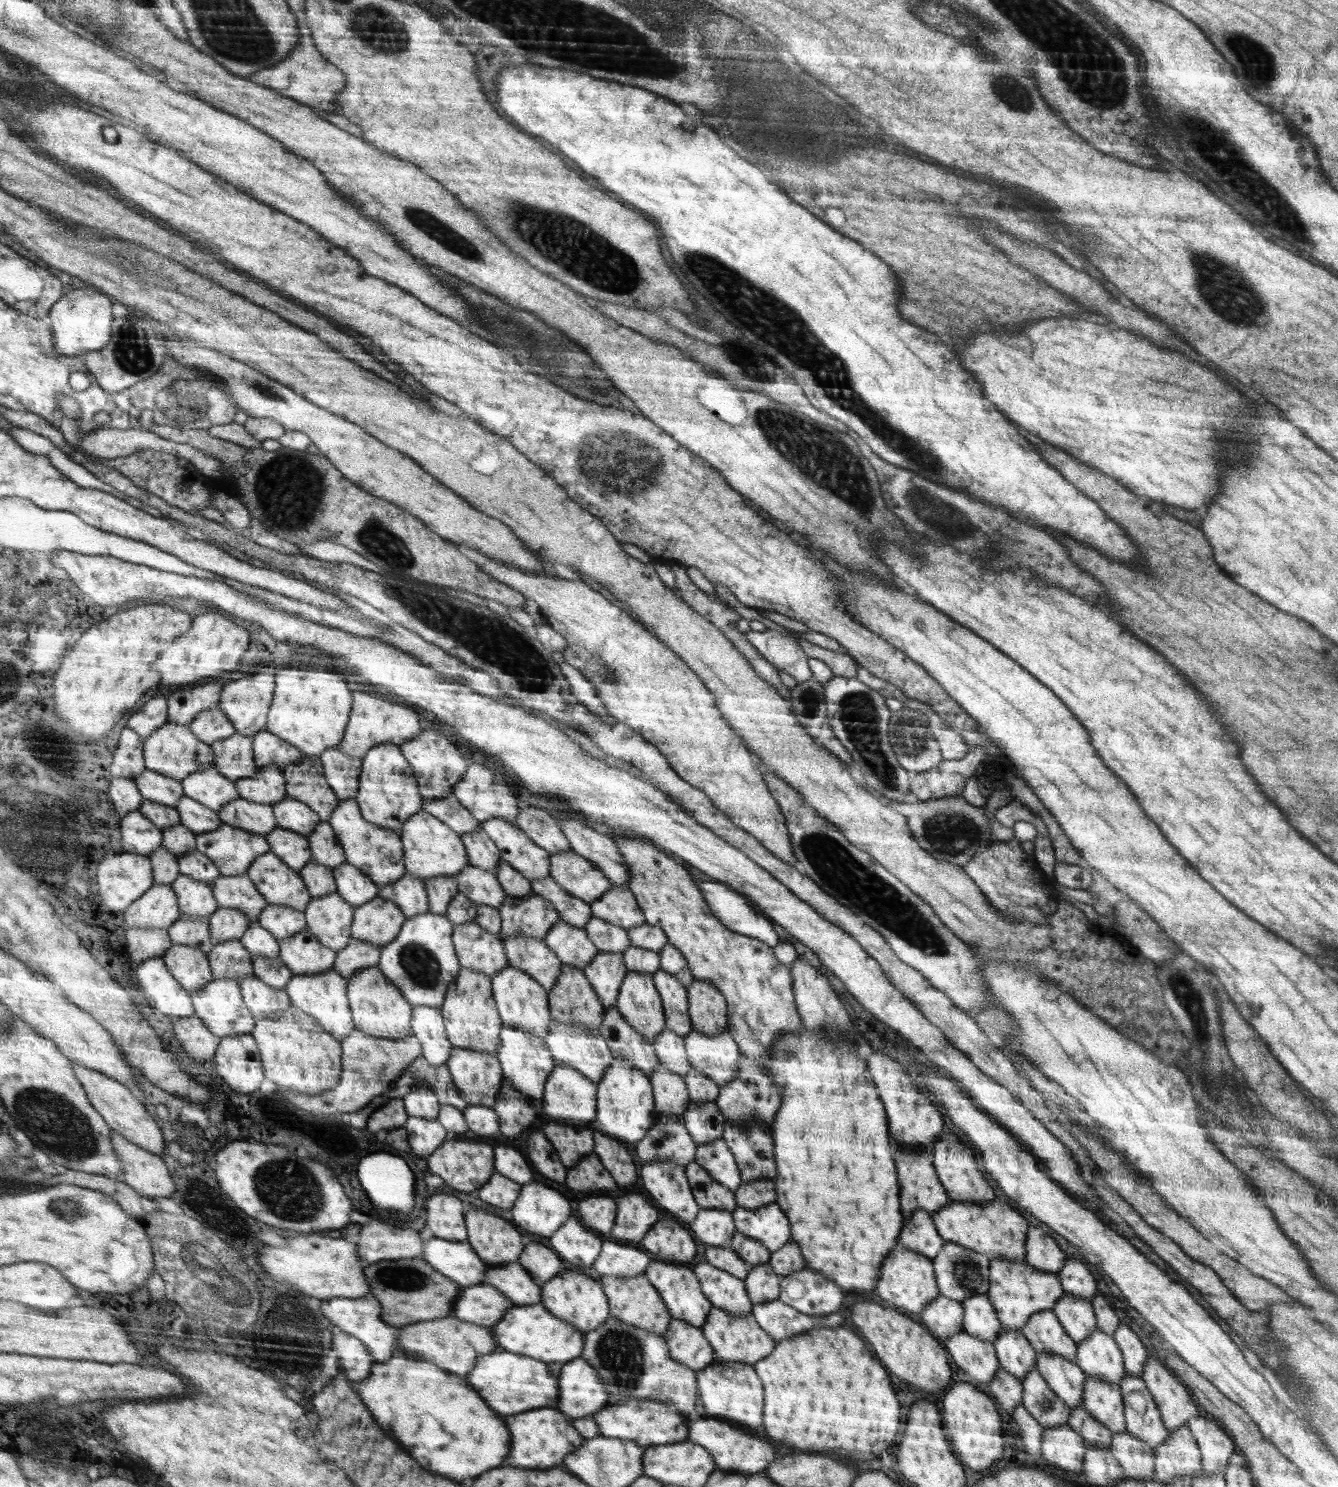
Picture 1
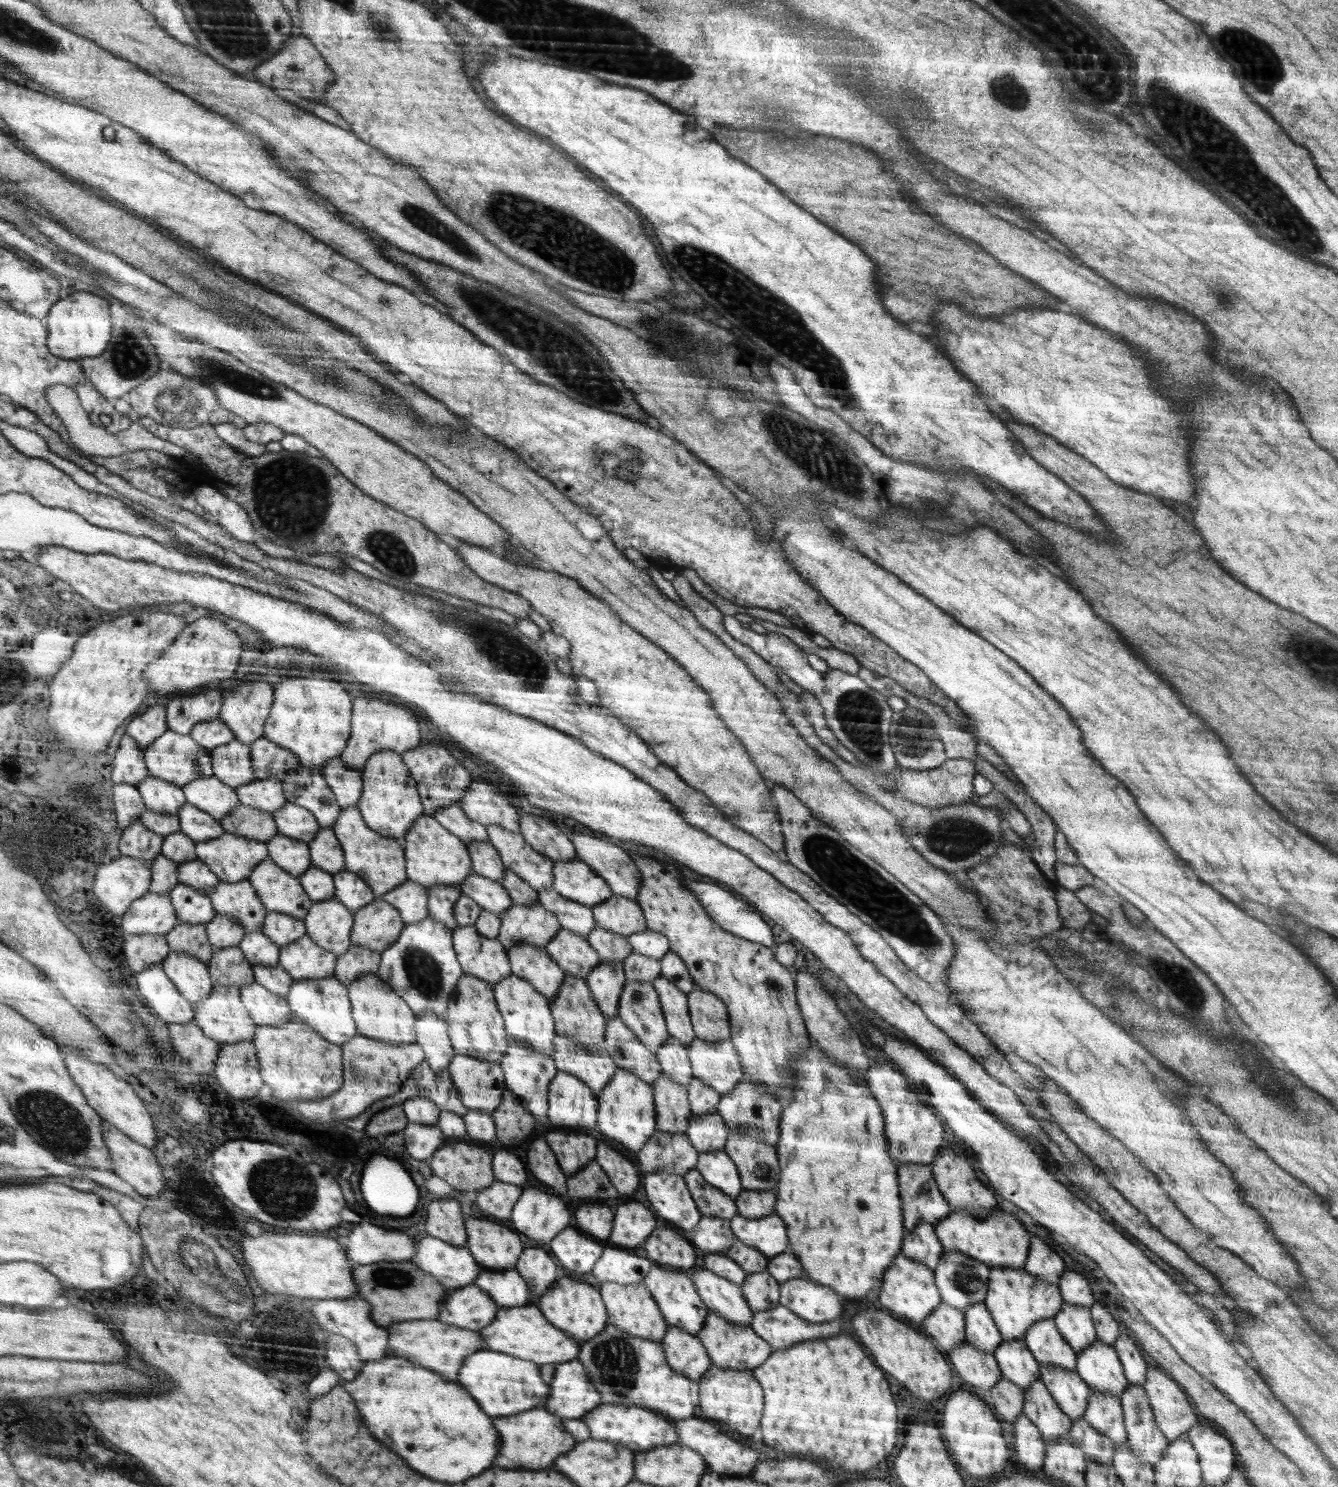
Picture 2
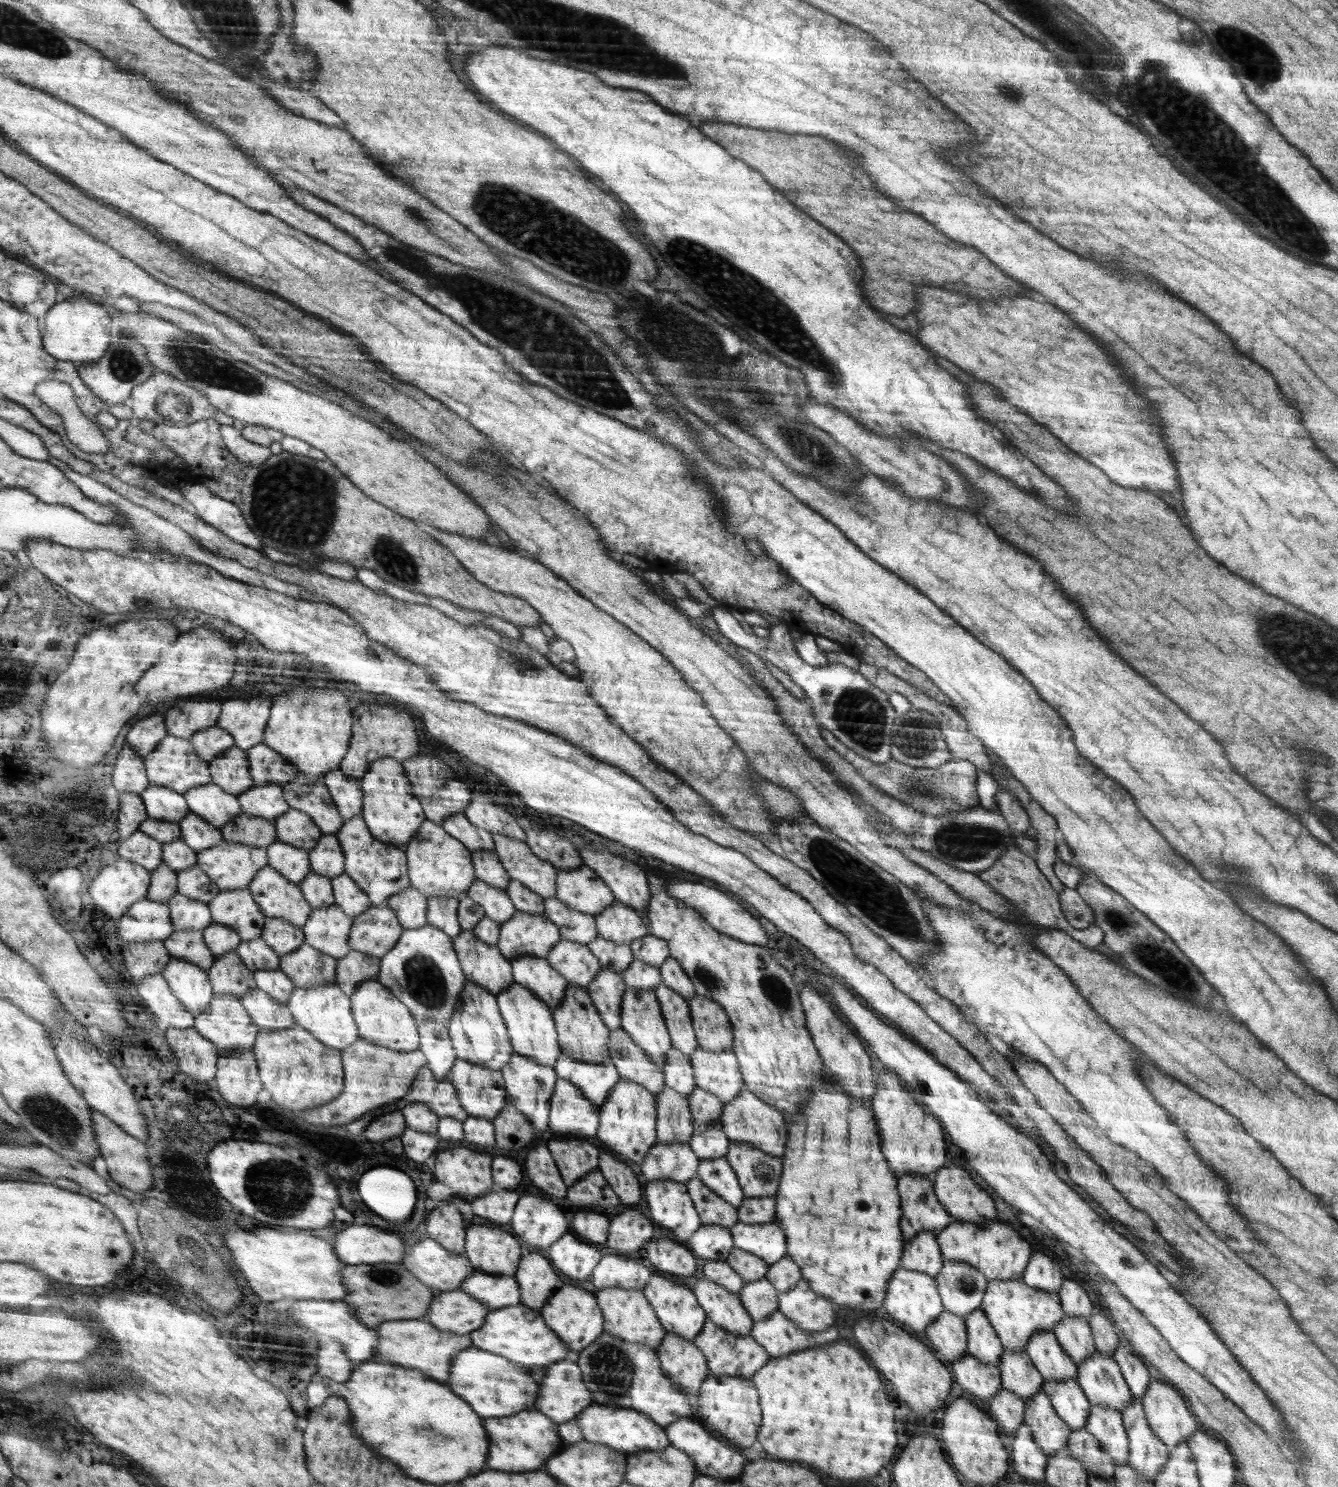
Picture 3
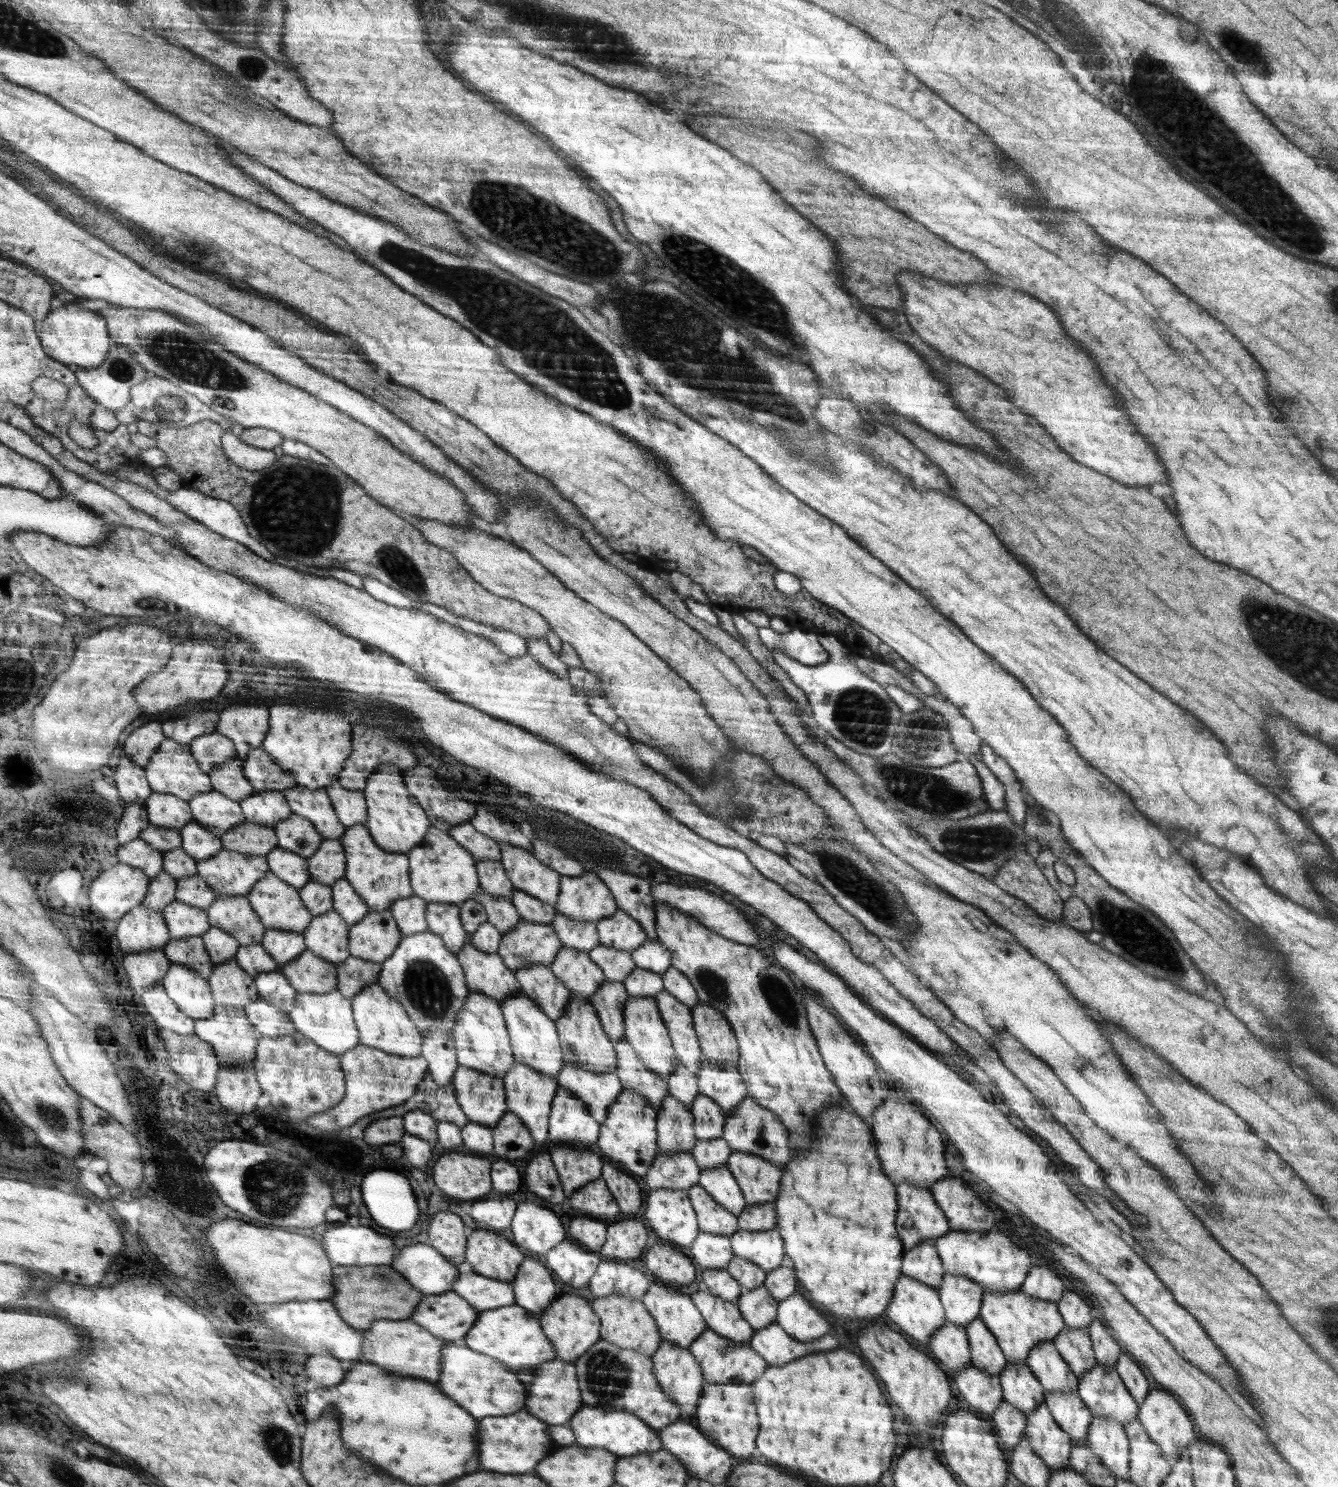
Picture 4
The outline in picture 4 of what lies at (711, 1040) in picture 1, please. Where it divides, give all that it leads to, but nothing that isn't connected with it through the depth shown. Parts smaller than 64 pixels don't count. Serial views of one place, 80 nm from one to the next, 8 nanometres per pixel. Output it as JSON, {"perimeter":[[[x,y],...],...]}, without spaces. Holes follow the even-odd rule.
{"perimeter":[[[708,1057],[703,1058],[703,1065],[696,1073],[699,1092],[720,1106],[724,1116],[728,1116],[732,1109],[737,1109],[748,1097],[747,1085],[738,1069],[738,1063],[726,1061],[723,1065],[715,1065]]]}

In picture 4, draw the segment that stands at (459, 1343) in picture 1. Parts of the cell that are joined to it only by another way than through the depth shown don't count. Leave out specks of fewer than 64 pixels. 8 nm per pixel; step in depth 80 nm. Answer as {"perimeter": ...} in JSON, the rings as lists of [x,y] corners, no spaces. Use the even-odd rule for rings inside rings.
{"perimeter":[[[410,1319],[390,1321],[380,1320],[372,1323],[370,1330],[364,1334],[363,1356],[360,1362],[374,1364],[382,1370],[396,1372],[406,1378],[419,1378],[436,1382],[441,1378],[440,1359],[441,1352],[447,1346],[446,1339],[434,1338],[428,1330],[424,1330],[418,1323]]]}

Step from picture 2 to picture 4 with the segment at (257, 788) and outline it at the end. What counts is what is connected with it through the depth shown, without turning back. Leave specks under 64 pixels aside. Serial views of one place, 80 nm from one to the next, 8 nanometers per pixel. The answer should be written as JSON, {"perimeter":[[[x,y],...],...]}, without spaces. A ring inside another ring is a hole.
{"perimeter":[[[255,790],[241,801],[241,806],[248,822],[273,829],[293,812],[286,796],[279,790]]]}

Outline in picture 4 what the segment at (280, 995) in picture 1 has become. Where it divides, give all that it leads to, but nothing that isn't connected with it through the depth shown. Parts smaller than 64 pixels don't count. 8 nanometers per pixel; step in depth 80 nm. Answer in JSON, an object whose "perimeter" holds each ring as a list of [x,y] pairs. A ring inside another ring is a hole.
{"perimeter":[[[260,996],[256,997],[250,1005],[243,1006],[243,1009],[256,1030],[260,1031],[261,1036],[284,1036],[296,1031],[289,1015],[279,1011]]]}

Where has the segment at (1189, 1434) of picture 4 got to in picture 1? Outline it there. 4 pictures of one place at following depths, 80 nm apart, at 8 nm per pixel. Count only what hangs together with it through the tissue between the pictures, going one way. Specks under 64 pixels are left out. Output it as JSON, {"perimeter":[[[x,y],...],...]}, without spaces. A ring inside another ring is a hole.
{"perimeter":[[[1147,1357],[1141,1377],[1153,1396],[1168,1434],[1174,1434],[1191,1418],[1199,1416],[1199,1407],[1189,1390],[1158,1359]]]}

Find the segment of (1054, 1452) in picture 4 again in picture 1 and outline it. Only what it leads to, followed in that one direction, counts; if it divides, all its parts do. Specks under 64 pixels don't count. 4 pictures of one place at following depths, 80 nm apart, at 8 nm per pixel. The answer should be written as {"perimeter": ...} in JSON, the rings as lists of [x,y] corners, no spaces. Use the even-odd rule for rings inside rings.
{"perimeter":[[[1038,1368],[1022,1380],[1023,1405],[1026,1410],[1040,1423],[1043,1432],[1066,1425],[1070,1420],[1071,1410],[1063,1400],[1048,1386]]]}

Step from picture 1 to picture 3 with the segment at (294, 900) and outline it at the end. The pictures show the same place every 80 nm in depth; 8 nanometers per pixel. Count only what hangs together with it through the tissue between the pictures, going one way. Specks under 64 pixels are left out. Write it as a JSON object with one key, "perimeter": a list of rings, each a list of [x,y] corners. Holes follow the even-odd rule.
{"perimeter":[[[270,864],[260,870],[247,887],[267,920],[277,918],[303,927],[311,916],[313,908],[304,899],[302,887],[291,879],[284,878]]]}

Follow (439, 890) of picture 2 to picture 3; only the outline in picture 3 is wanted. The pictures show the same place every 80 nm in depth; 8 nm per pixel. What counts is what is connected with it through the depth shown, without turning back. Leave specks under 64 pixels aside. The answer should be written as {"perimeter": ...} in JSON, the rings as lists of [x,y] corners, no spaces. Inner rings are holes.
{"perimeter":[[[432,896],[427,905],[427,924],[439,927],[453,940],[463,931],[457,917],[459,899]]]}

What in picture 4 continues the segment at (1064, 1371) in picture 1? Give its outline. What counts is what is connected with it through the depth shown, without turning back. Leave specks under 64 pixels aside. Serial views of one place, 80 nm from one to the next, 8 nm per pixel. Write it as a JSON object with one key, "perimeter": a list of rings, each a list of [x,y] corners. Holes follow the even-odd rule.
{"perimeter":[[[1047,1391],[1045,1403],[1056,1424],[1068,1434],[1072,1447],[1087,1441],[1093,1416],[1091,1410],[1077,1395],[1077,1391],[1057,1393]]]}

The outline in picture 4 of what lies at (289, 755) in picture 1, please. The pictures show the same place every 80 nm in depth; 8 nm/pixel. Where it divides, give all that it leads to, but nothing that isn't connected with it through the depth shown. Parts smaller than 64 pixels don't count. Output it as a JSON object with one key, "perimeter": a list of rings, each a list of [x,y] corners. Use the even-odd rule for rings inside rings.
{"perimeter":[[[261,746],[250,749],[243,761],[245,777],[256,791],[279,790],[284,792],[297,784],[292,773],[273,761]]]}

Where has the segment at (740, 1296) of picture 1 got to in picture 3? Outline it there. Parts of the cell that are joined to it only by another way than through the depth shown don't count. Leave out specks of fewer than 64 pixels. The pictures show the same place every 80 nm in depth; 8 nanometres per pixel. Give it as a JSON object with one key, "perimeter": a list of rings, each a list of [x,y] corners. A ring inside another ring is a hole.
{"perimeter":[[[699,1278],[693,1287],[699,1306],[707,1314],[707,1320],[715,1322],[720,1330],[735,1336],[748,1336],[756,1322],[748,1315],[739,1295],[709,1278]]]}

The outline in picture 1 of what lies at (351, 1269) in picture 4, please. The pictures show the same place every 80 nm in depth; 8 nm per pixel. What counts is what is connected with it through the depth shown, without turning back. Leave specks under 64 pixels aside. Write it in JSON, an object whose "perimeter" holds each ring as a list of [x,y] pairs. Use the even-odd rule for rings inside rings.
{"perimeter":[[[422,1256],[410,1260],[378,1261],[366,1265],[364,1274],[371,1286],[371,1294],[380,1304],[384,1322],[404,1327],[420,1321],[449,1317],[463,1286],[434,1270]]]}

